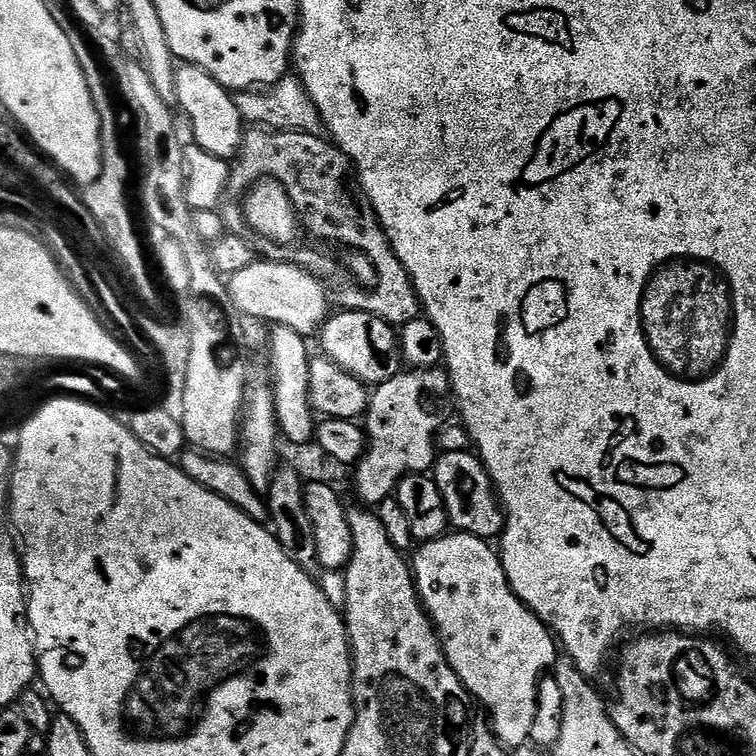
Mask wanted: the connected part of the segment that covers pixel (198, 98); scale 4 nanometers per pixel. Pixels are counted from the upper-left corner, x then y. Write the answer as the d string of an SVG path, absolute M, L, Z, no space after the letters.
M181 63L176 69L176 104L184 111L192 127L191 139L199 148L227 161L239 153L244 143L245 120L240 117L235 95L223 88L209 72L197 64Z

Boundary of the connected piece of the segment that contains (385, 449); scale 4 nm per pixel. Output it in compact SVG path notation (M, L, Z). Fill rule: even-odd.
M440 366L401 370L394 378L371 389L366 413L366 447L354 468L361 505L378 506L395 493L400 481L427 473L435 465L436 435L442 419L436 412L420 412L420 400L440 400L449 392L448 373Z

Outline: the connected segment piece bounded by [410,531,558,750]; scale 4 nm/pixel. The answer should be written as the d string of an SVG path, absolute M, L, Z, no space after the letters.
M453 531L439 536L437 540L423 541L415 552L416 557L411 557L410 567L416 582L416 593L420 595L428 617L436 627L440 645L444 647L454 674L458 674L464 683L469 697L488 708L492 715L490 727L501 744L509 750L525 747L529 743L530 726L534 726L534 710L538 710L540 682L555 665L558 655L558 644L553 633L516 597L499 551L489 541Z

